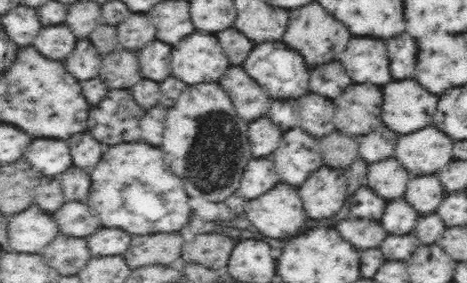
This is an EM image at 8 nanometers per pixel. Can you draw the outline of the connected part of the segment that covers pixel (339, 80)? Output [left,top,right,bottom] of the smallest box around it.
[310,62,352,98]

